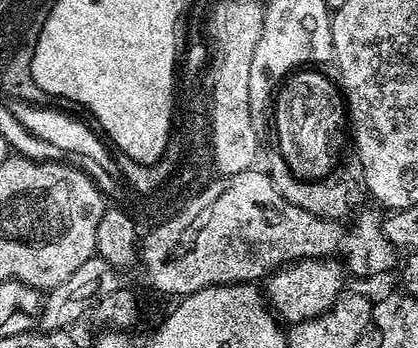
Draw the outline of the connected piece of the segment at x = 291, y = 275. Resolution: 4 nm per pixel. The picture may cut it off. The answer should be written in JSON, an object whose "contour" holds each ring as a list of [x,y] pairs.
{"contour":[[[336,259],[299,260],[272,273],[264,281],[263,295],[270,309],[286,325],[292,326],[302,324],[304,320],[314,320],[322,312],[328,312],[333,301],[343,295],[345,280],[347,281],[346,269]]]}

